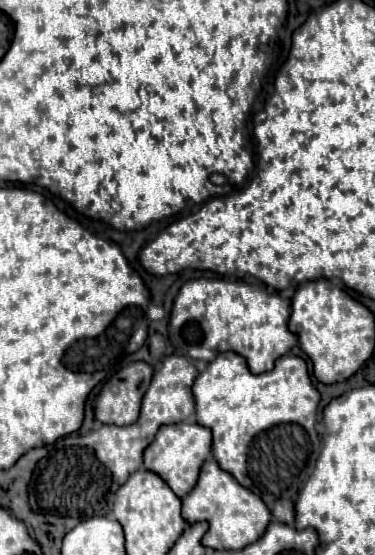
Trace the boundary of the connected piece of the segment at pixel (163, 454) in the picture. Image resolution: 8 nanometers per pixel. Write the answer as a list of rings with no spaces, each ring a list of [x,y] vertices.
[[[175,423],[163,425],[157,431],[153,443],[143,453],[143,463],[145,469],[157,473],[177,497],[183,497],[195,487],[199,467],[209,453],[211,453],[211,431],[207,427],[201,427],[197,423]]]

